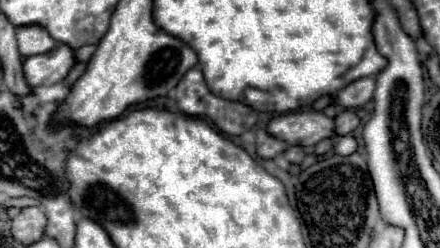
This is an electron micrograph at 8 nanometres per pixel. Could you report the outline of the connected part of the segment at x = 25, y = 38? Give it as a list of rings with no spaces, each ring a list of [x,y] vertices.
[[[19,26],[17,28],[17,44],[21,56],[45,54],[55,48],[55,40],[41,26]]]

